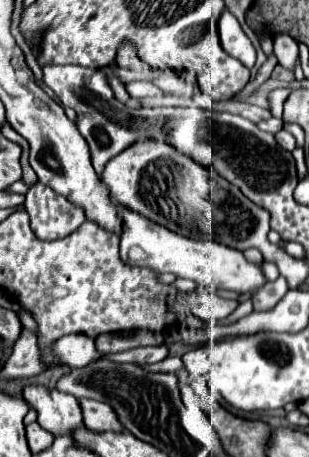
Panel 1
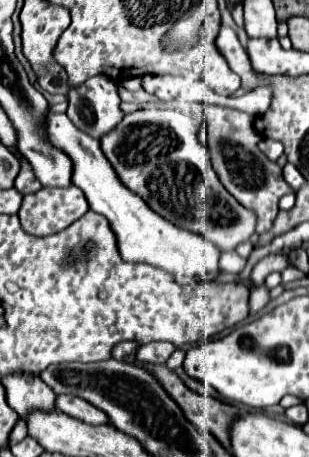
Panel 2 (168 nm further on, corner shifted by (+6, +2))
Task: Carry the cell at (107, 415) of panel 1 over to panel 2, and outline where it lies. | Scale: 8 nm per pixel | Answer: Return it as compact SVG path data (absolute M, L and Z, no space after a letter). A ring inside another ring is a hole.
M58 395L56 401L58 409L64 411L66 415L90 423L90 425L106 425L108 423L108 415L102 413L102 409L96 409L92 403L84 401L82 397L72 397L72 395Z

